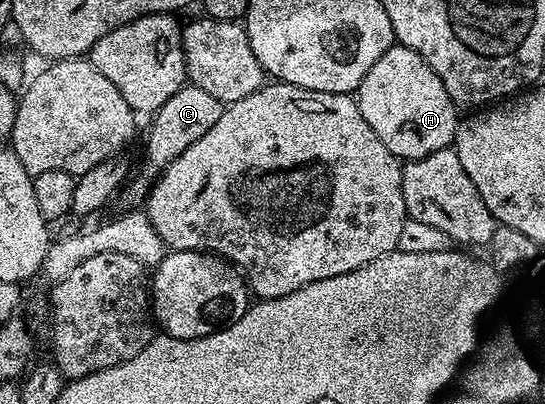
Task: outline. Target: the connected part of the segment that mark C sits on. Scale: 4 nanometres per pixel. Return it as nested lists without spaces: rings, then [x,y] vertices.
[[[185,84],[180,90],[173,92],[173,96],[169,96],[169,100],[165,100],[165,104],[161,104],[161,108],[155,111],[150,119],[151,127],[147,130],[147,166],[155,171],[141,171],[136,176],[135,183],[126,187],[128,196],[146,199],[156,181],[156,172],[161,172],[170,162],[177,160],[177,156],[181,156],[181,152],[185,152],[189,144],[197,144],[197,140],[201,140],[201,136],[205,136],[205,132],[209,132],[209,128],[213,128],[217,120],[221,120],[223,109],[225,103],[217,100],[217,96],[209,96],[209,92],[204,92],[202,88]]]

